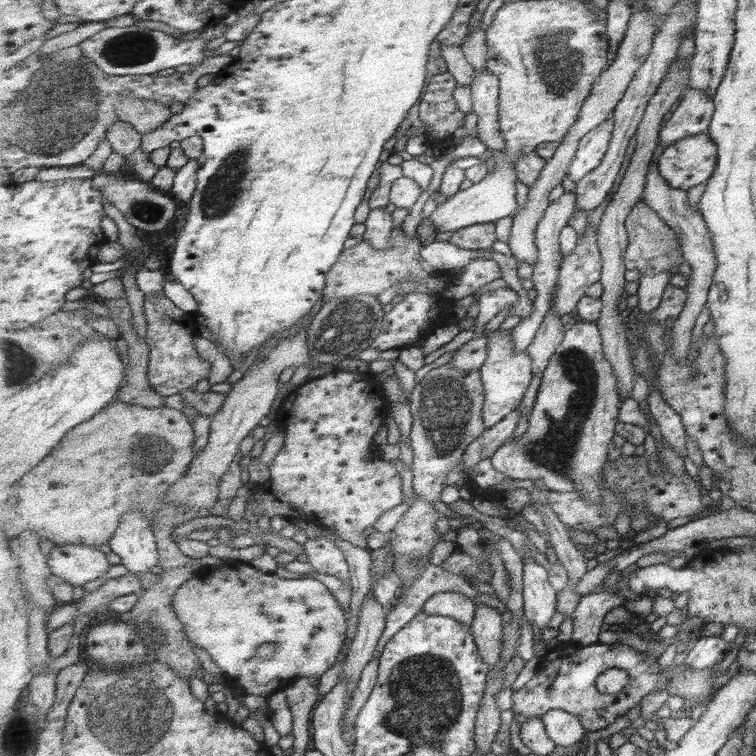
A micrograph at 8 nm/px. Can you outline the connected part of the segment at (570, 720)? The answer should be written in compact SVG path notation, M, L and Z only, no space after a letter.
M563 709L549 711L541 717L541 720L546 726L548 735L562 747L575 746L588 731L578 716Z

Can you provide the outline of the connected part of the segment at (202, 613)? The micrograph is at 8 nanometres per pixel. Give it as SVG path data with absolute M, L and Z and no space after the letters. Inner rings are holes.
M243 562L238 563L236 566L227 564L221 565L219 570L210 572L207 578L192 578L188 580L174 594L174 597L172 606L175 609L175 613L177 613L177 617L179 617L179 621L184 624L184 631L187 633L188 639L192 644L203 648L211 656L226 680L232 686L238 687L242 694L253 694L266 698L277 691L285 689L293 680L299 677L320 678L321 675L324 675L339 660L347 641L348 622L346 621L345 612L341 609L339 601L335 598L334 593L330 591L330 588L327 588L327 585L323 584L323 581L313 577L299 579L280 578L274 572L262 572ZM261 644L274 644L276 646L274 653L270 657L267 657L266 660L257 660L256 658L258 646L261 646Z

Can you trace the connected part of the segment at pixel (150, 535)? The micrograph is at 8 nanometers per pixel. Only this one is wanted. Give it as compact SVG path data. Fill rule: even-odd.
M131 510L123 516L121 526L109 546L121 558L121 563L134 575L149 572L158 566L158 540L151 523L141 510Z

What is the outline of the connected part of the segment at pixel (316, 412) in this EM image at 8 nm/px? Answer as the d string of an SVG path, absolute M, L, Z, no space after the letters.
M336 369L324 377L311 378L305 385L301 384L283 399L281 402L281 420L283 421L278 426L279 429L283 429L285 432L285 441L272 464L268 467L271 472L271 478L263 486L261 484L254 486L254 492L249 499L249 504L246 506L246 512L243 517L246 521L257 522L259 518L265 515L269 518L279 515L290 521L312 522L319 528L335 532L341 539L353 544L353 546L367 548L367 537L363 536L363 532L367 528L373 527L373 524L381 518L382 514L385 514L388 510L393 510L395 506L403 504L406 500L405 496L403 496L403 478L399 474L399 468L395 468L395 464L391 464L392 460L384 457L382 451L376 451L377 445L373 441L375 434L385 425L385 420L387 420L392 404L385 396L382 384L377 383L374 378L375 373L371 371L353 373Z

